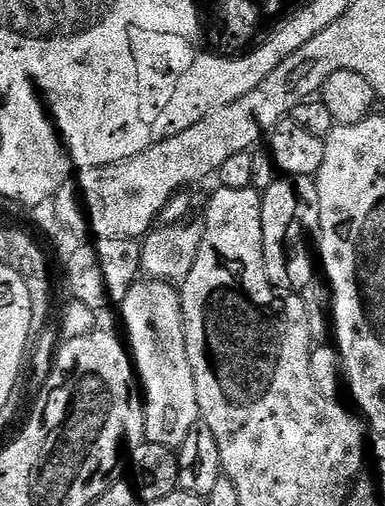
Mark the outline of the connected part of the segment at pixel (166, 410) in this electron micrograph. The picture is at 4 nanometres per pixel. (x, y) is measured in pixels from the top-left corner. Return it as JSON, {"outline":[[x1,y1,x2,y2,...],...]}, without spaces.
{"outline":[[138,280,132,285,130,292,126,292,126,300,122,304,122,310,124,310,124,330,128,333,126,345,130,351,131,361,136,367,136,377,139,381,144,399,144,437,147,441,153,442,154,444,178,448,186,440,186,436,190,436,190,428,197,426,202,418,200,409,198,408,198,388,194,384,194,368,190,364,190,356,186,352,184,313,182,312,182,304,180,303,179,289,171,281]]}

